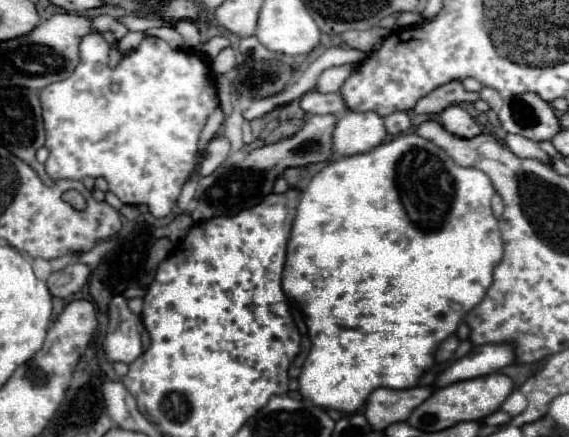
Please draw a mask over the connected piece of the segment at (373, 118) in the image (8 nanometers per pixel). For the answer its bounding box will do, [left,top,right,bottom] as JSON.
[334,112,388,156]

